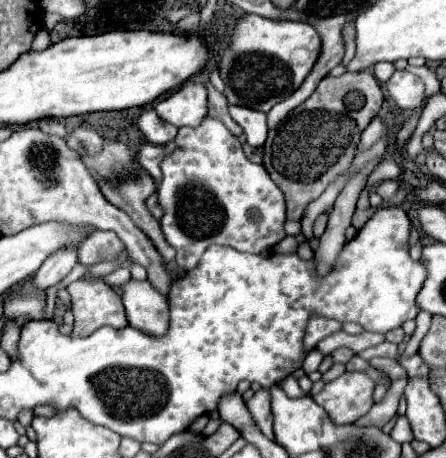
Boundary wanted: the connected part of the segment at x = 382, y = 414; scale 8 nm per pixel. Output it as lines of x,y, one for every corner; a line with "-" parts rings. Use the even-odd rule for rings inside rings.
394,380
386,392
386,396
382,398
382,402
374,404
374,408
362,416
358,422
354,422
356,426
378,426
382,428
392,416
396,416
396,410
398,410
398,400
404,392
404,386
406,386
406,380

